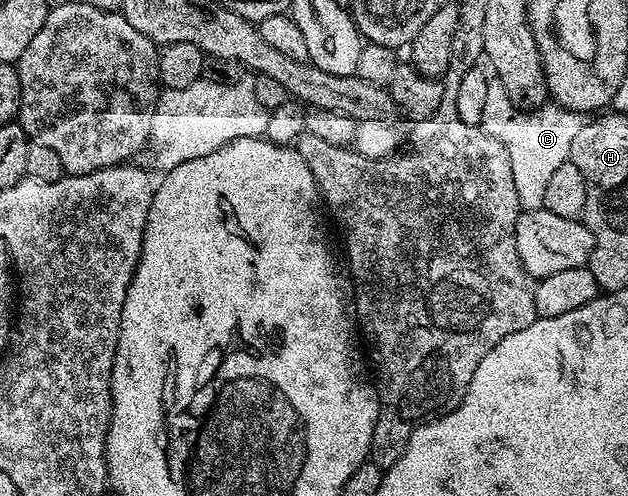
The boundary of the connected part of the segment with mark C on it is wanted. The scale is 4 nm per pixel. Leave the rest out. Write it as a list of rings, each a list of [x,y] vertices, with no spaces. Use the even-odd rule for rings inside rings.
[[[496,77],[491,78],[481,127],[490,136],[502,140],[502,144],[508,149],[517,197],[523,210],[543,208],[548,182],[556,173],[556,169],[570,159],[572,142],[576,139],[583,122],[583,116],[579,112],[570,111],[555,103],[543,104],[533,111],[521,109],[515,106],[507,95],[503,82]]]

